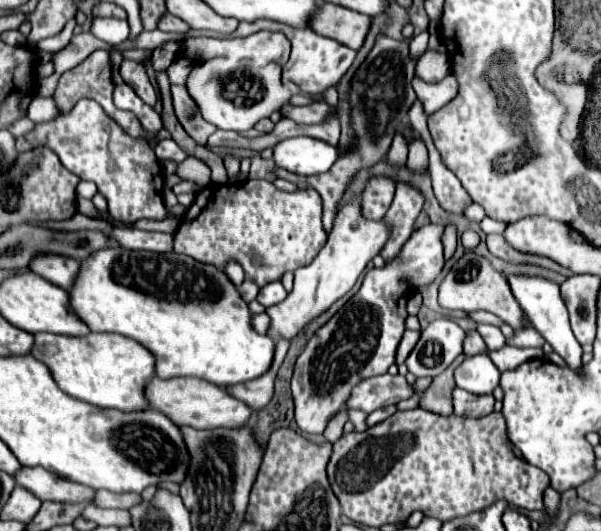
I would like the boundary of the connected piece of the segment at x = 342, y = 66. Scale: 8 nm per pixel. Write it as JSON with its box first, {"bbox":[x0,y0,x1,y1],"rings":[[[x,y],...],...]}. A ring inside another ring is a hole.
{"bbox":[232,21,356,95],"rings":[[[241,21],[232,37],[245,37],[264,29],[282,31],[290,39],[292,53],[290,53],[288,63],[282,67],[282,79],[284,79],[284,85],[294,83],[306,95],[318,95],[330,87],[338,87],[340,79],[346,75],[346,71],[352,67],[352,63],[356,59],[356,51],[352,51],[350,47],[346,47],[334,39],[318,35],[312,29],[290,29],[290,27],[278,25],[274,21],[255,21],[254,23]]]}

